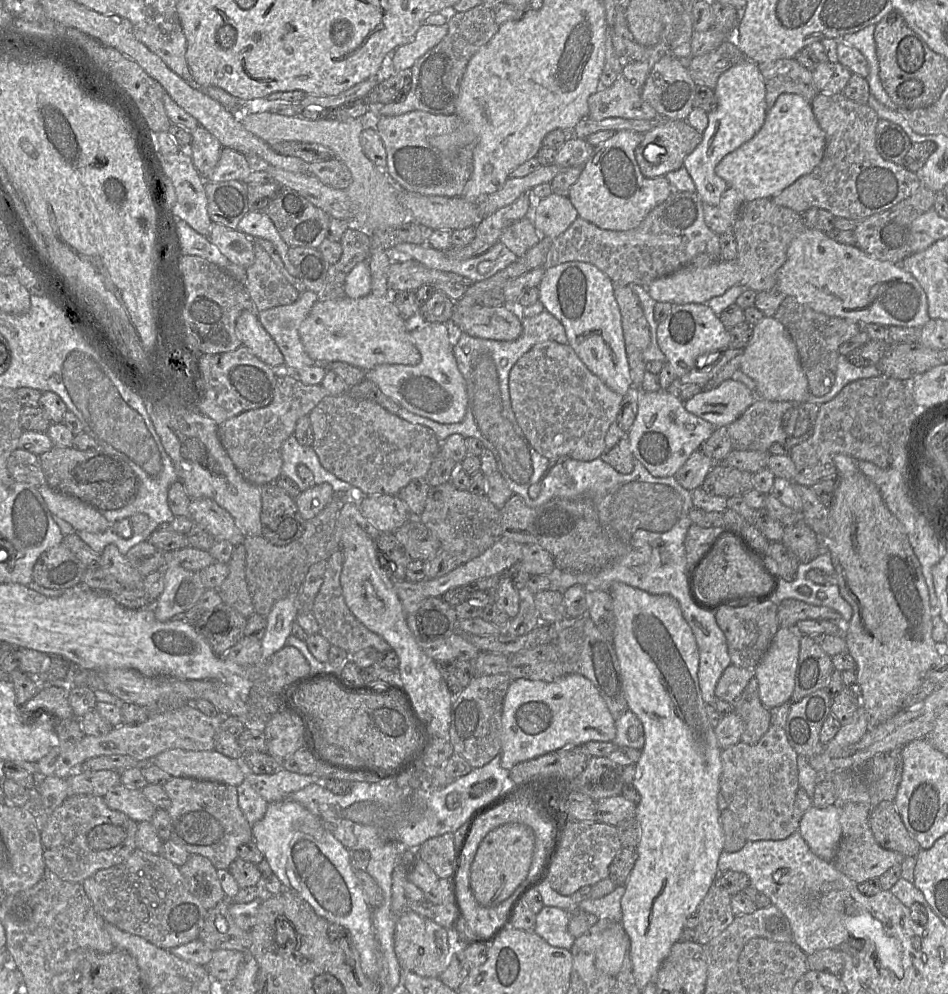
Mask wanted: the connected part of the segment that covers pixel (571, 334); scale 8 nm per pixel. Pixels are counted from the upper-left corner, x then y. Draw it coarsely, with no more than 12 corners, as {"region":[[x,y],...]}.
{"region":[[545,268],[537,288],[568,344],[609,388],[633,382],[613,281]]}

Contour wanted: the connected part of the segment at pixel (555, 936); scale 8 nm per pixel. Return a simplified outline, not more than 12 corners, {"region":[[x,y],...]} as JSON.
{"region":[[544,906],[534,932],[551,946],[571,949],[570,913]]}

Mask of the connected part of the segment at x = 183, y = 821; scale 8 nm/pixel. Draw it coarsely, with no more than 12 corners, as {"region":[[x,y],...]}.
{"region":[[171,777],[170,839],[228,870],[253,840],[237,787]]}

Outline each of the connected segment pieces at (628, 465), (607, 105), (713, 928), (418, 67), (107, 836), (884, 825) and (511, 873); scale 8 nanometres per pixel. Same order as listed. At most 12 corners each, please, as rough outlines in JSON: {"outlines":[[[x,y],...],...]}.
{"outlines":[[[615,421],[600,458],[622,474],[634,469],[628,432]],[[649,46],[650,57],[628,61],[617,80],[588,98],[587,118],[651,120],[642,98],[655,63],[670,46]],[[715,882],[700,903],[697,942],[706,945],[734,920],[732,896]],[[483,5],[455,13],[413,64],[405,99],[379,116],[455,113],[469,60],[499,26]],[[70,795],[44,820],[43,857],[82,883],[136,849],[138,823]],[[894,802],[872,806],[869,826],[884,849],[916,857],[921,850]],[[499,826],[471,866],[481,906],[494,907],[528,876],[533,830]]]}

